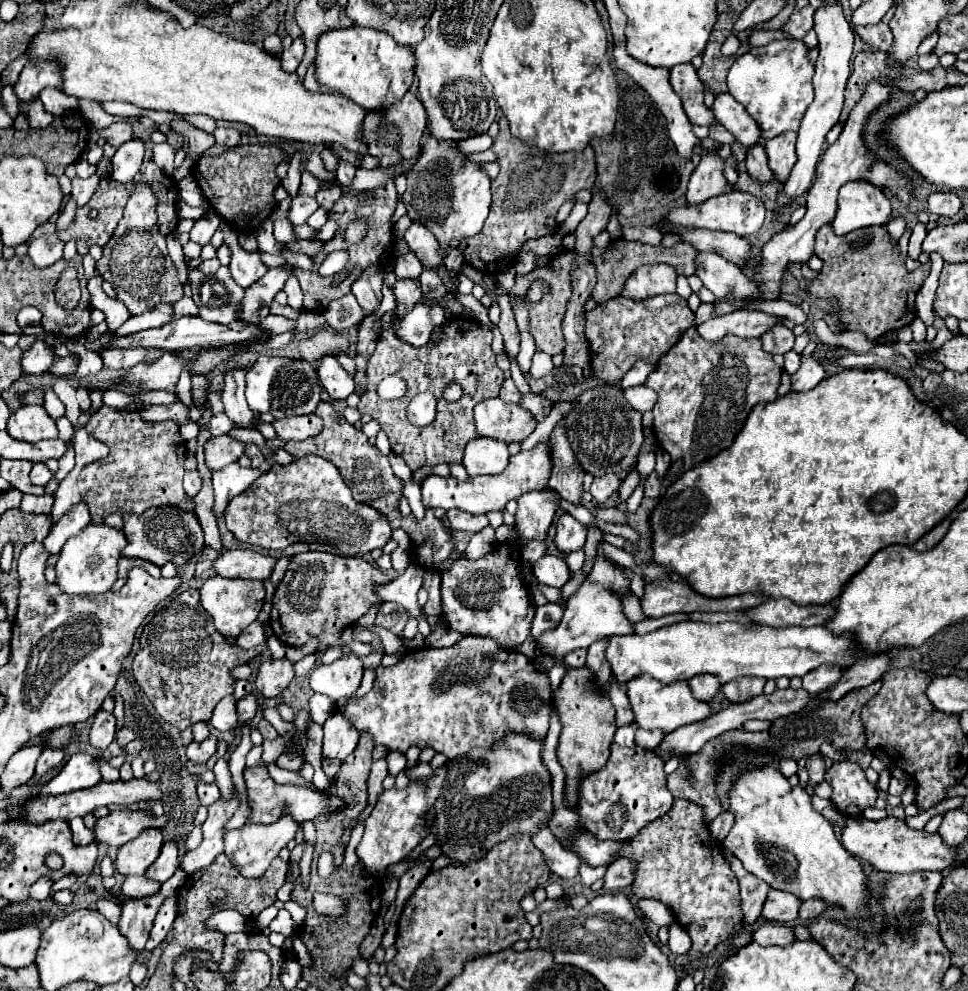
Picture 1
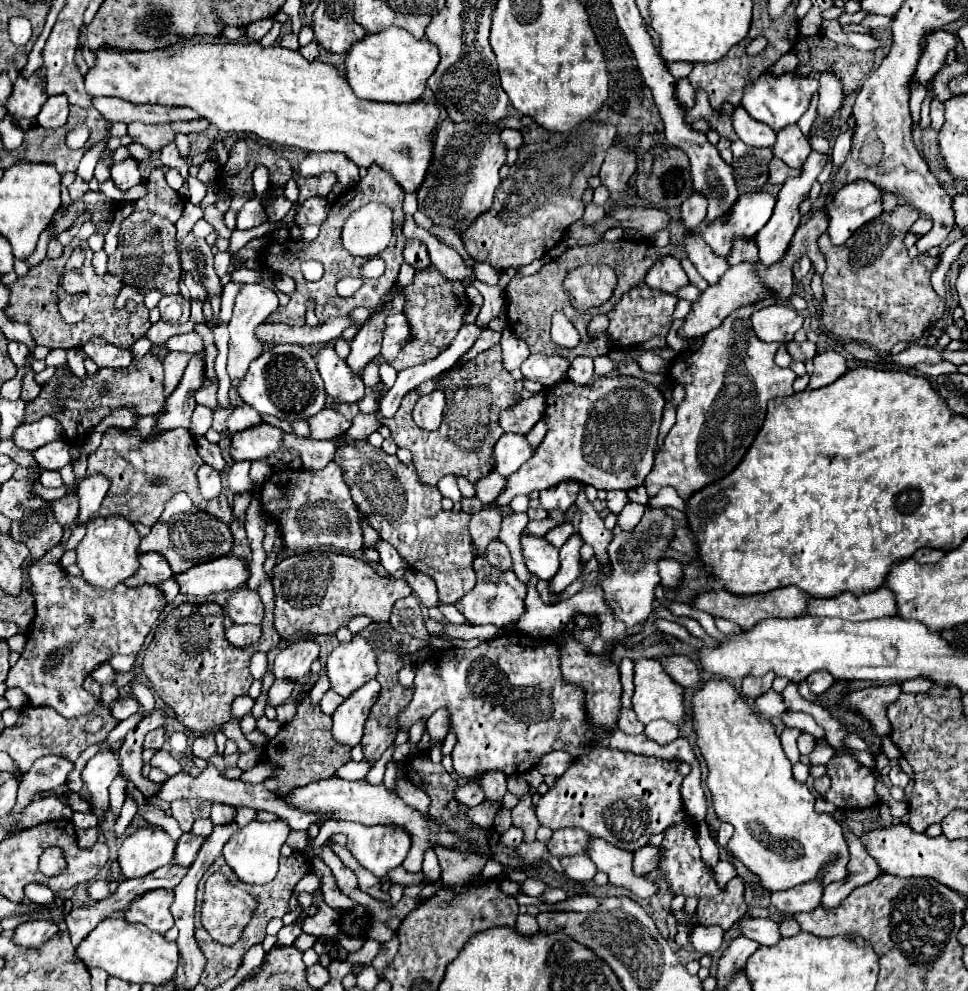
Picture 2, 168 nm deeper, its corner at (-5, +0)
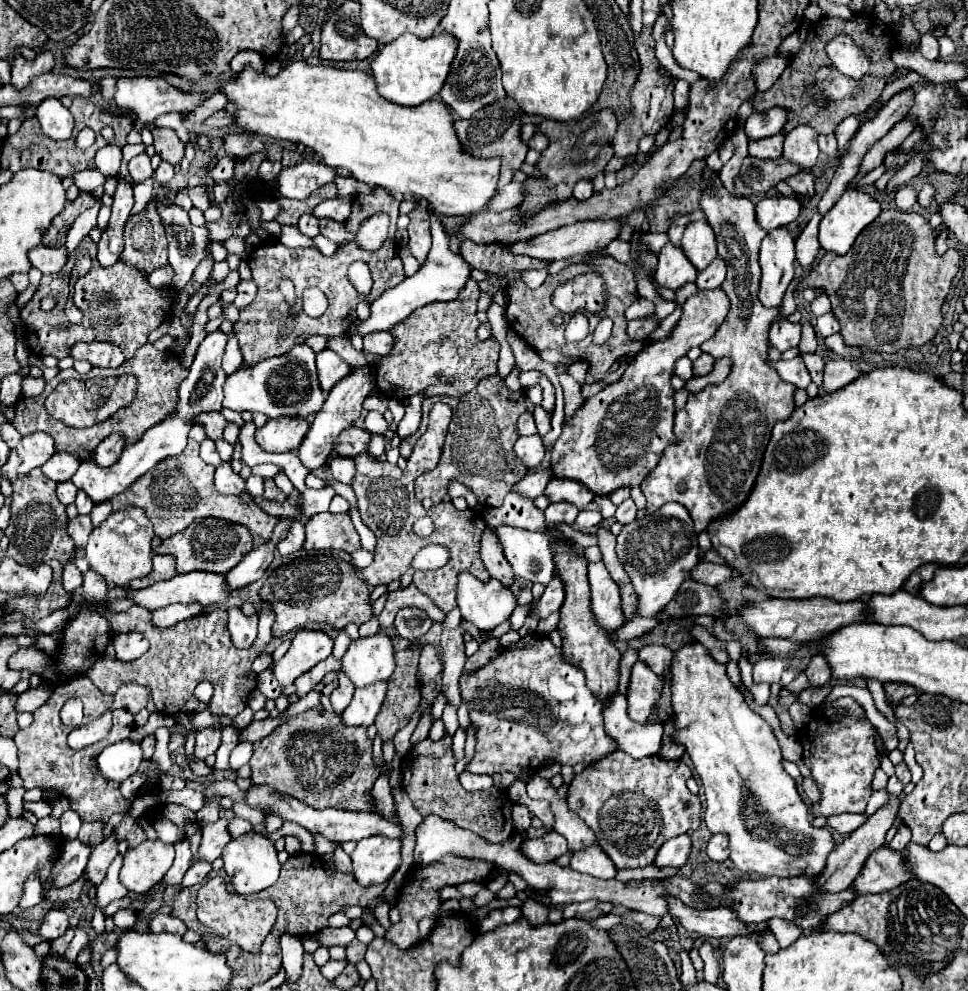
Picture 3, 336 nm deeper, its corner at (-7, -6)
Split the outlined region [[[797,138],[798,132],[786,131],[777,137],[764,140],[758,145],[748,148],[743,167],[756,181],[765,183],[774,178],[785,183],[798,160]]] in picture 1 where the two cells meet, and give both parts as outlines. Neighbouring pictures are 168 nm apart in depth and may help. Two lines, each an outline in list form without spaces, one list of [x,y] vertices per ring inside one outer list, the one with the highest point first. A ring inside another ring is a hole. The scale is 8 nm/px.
[[[786,131],[777,137],[761,142],[767,152],[768,165],[774,173],[774,179],[781,183],[788,181],[798,160],[796,155],[797,138],[798,132]]]
[[[762,143],[748,148],[743,167],[746,168],[747,173],[756,181],[765,183],[774,178],[774,173],[768,165],[767,152]]]

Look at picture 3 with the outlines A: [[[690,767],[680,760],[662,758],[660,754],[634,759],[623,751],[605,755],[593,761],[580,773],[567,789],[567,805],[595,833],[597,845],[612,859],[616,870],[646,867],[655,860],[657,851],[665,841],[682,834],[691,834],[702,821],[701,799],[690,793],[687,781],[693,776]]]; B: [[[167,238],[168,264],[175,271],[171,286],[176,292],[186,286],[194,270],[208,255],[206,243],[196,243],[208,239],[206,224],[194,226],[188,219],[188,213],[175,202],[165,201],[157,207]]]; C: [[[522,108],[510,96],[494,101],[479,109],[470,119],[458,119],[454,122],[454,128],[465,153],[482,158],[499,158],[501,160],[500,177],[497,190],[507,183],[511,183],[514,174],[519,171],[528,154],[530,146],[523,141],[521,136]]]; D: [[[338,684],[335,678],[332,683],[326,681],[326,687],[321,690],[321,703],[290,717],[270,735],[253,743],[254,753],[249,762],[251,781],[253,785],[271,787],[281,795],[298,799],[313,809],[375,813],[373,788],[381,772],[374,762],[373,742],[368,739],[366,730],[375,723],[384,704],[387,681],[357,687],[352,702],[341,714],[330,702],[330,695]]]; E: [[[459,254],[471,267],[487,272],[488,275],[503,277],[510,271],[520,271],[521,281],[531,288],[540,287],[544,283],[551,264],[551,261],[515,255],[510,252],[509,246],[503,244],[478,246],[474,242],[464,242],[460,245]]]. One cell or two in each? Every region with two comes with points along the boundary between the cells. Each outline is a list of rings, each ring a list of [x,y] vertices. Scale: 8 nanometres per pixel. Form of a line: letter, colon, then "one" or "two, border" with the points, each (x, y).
A: one
B: one
C: one
D: two, border (341, 714), (341, 718), (346, 724), (364, 726), (366, 728)
E: two, border (549, 261), (540, 268), (520, 271)

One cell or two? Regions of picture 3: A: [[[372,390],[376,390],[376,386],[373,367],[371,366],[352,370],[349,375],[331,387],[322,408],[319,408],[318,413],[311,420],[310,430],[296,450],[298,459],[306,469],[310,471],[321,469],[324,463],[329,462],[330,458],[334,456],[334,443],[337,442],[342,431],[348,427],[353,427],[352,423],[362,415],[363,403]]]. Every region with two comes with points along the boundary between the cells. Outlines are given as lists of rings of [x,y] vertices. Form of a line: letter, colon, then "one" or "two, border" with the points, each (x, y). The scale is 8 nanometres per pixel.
A: one

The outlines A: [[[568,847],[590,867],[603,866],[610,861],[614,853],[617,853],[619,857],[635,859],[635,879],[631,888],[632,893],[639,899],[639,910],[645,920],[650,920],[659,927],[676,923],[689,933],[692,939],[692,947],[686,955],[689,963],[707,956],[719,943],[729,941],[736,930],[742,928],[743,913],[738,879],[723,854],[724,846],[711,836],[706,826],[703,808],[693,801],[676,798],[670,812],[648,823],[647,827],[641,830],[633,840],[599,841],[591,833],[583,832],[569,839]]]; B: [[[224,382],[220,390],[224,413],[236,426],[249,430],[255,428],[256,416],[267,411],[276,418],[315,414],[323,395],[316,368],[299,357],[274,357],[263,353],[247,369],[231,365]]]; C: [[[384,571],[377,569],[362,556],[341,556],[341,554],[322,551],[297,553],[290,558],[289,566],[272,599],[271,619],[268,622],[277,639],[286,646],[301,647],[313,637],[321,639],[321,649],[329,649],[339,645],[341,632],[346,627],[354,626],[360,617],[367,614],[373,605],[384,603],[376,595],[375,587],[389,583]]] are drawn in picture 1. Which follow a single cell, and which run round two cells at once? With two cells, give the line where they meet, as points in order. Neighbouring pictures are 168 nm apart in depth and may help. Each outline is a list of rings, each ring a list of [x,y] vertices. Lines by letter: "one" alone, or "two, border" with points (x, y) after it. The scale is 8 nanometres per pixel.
A: two, border (639, 900), (642, 897), (660, 900), (673, 914), (675, 922)
B: two, border (246, 369), (245, 399), (248, 407), (256, 415)
C: one

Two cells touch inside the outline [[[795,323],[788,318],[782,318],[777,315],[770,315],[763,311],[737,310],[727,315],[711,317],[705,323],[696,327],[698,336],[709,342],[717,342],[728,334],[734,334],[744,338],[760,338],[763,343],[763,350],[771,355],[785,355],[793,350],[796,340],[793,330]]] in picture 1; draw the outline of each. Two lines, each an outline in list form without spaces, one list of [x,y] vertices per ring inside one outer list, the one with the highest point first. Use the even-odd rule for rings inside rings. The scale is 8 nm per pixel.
[[[737,310],[727,315],[711,317],[696,327],[698,336],[709,342],[717,342],[728,334],[744,338],[763,337],[777,325],[794,329],[795,323],[788,318],[770,315],[763,311]]]
[[[777,325],[768,330],[767,333],[760,337],[763,343],[763,350],[771,355],[785,355],[785,353],[793,350],[796,337],[793,330],[790,331],[787,327]]]

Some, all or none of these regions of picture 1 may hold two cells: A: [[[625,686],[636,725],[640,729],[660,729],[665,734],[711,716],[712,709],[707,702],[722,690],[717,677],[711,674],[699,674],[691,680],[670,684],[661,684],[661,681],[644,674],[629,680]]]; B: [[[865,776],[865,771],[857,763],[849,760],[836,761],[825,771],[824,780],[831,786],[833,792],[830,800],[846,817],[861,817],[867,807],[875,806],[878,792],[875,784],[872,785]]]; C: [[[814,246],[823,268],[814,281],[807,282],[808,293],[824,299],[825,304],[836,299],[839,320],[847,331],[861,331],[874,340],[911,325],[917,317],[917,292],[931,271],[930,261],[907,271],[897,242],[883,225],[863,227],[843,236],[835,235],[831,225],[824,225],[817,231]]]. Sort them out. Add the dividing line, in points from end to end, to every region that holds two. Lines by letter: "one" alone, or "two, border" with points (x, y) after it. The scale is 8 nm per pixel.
A: two, border (687, 681), (690, 692), (697, 699), (706, 702)
B: one
C: one

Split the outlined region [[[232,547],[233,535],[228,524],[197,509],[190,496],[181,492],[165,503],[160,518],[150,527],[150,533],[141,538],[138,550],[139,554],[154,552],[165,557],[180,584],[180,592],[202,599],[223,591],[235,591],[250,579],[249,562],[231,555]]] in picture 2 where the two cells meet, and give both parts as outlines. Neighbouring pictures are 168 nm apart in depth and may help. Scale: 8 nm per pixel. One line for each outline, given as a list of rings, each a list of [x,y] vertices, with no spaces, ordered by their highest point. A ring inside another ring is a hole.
[[[181,492],[165,503],[160,518],[150,527],[150,533],[142,537],[139,554],[154,552],[165,557],[173,576],[180,575],[200,563],[207,563],[216,557],[231,554],[233,535],[228,524],[216,519],[193,505],[188,494]]]
[[[235,555],[216,557],[207,563],[194,565],[180,575],[175,575],[182,594],[204,598],[219,592],[230,592],[246,585],[250,579],[249,562]]]

